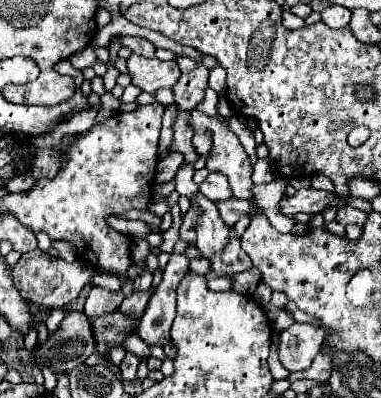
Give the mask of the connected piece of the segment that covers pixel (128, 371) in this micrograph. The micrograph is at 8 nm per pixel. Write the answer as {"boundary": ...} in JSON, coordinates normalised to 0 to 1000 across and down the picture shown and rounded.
{"boundary":[[[333,882],[328,902],[323,902],[318,917],[312,917],[318,942],[323,942],[328,957],[349,957],[349,952],[354,952],[354,942],[360,942],[360,917],[365,917],[365,897],[360,897],[354,887]]]}

